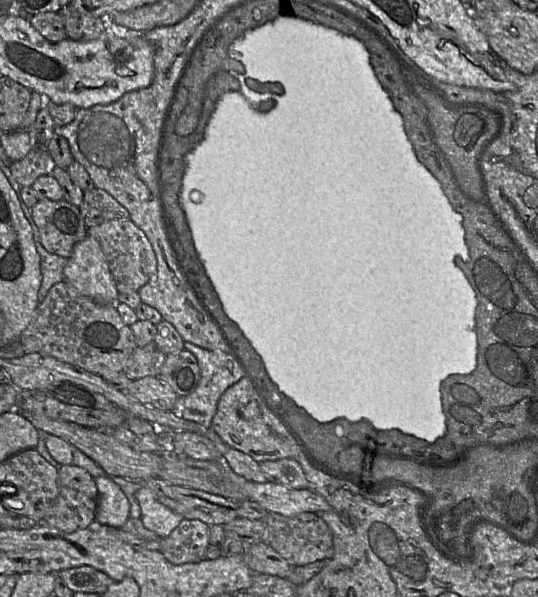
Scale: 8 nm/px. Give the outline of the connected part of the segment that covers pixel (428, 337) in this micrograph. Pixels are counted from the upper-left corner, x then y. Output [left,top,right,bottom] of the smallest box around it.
[182,19,477,442]

